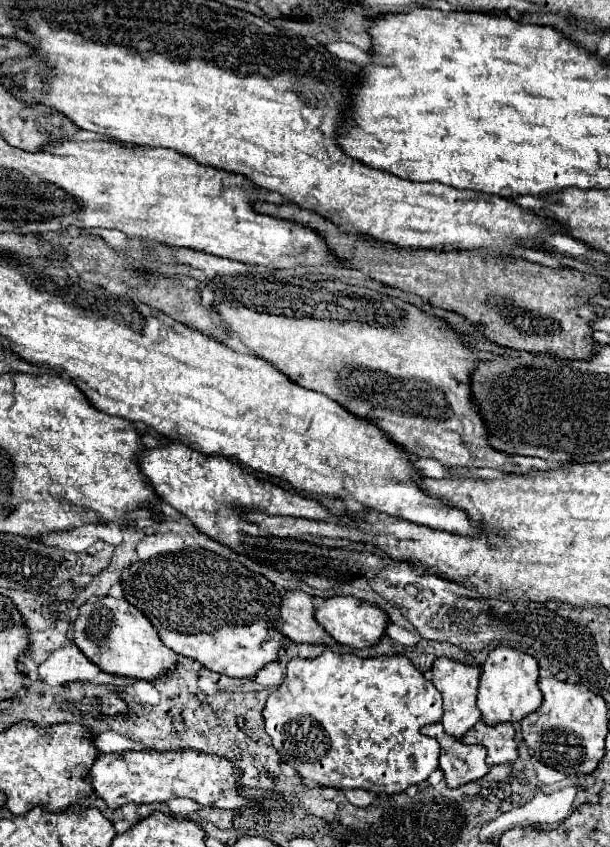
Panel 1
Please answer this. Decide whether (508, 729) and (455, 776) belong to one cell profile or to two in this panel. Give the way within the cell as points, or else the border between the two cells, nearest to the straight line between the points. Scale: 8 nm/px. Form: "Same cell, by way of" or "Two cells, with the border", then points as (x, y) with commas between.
Two cells, with the border (460, 740), (460, 742), (463, 742), (467, 745), (477, 744), (483, 746), (487, 750), (487, 763), (491, 767)

